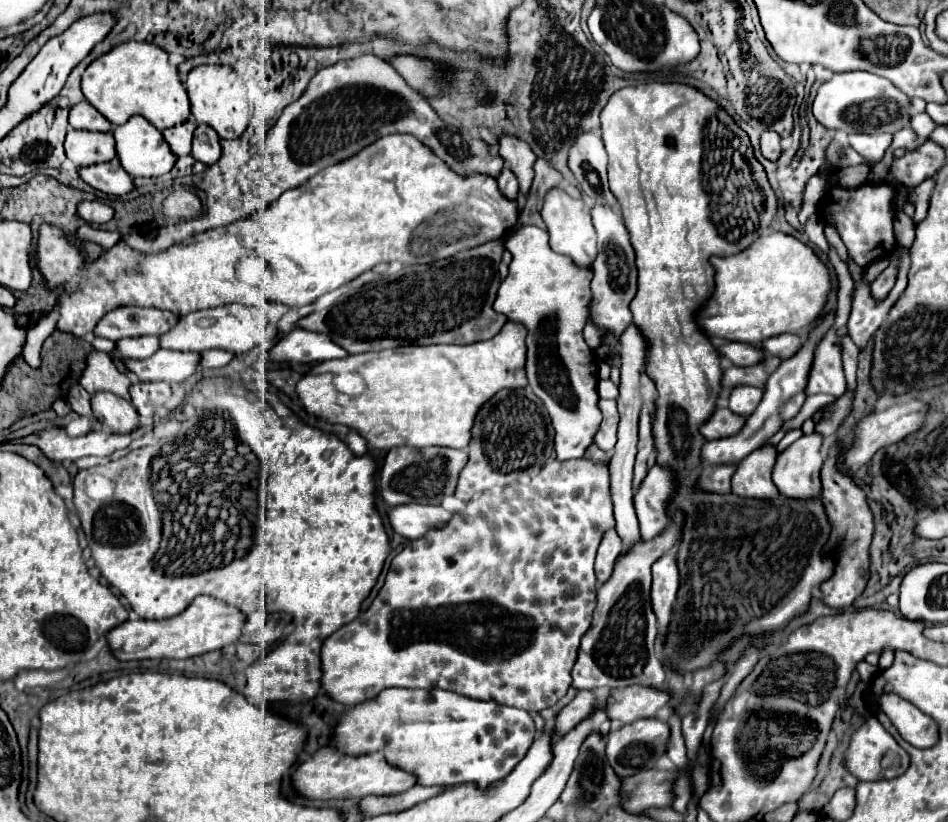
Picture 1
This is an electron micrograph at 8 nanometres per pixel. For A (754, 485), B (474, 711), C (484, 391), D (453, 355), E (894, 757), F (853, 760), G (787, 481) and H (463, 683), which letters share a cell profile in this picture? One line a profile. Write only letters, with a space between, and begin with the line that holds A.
A
B
C D
E F
G
H

